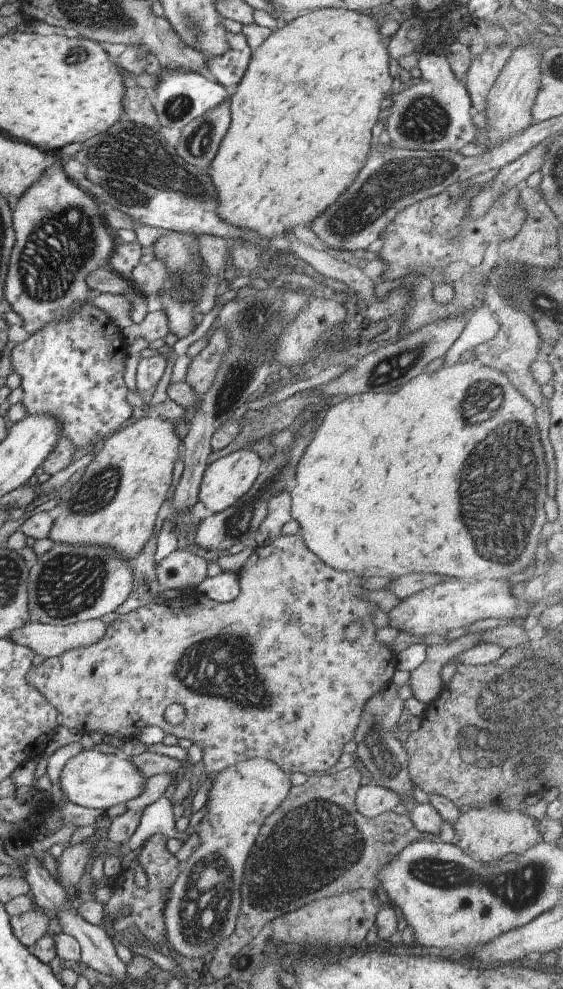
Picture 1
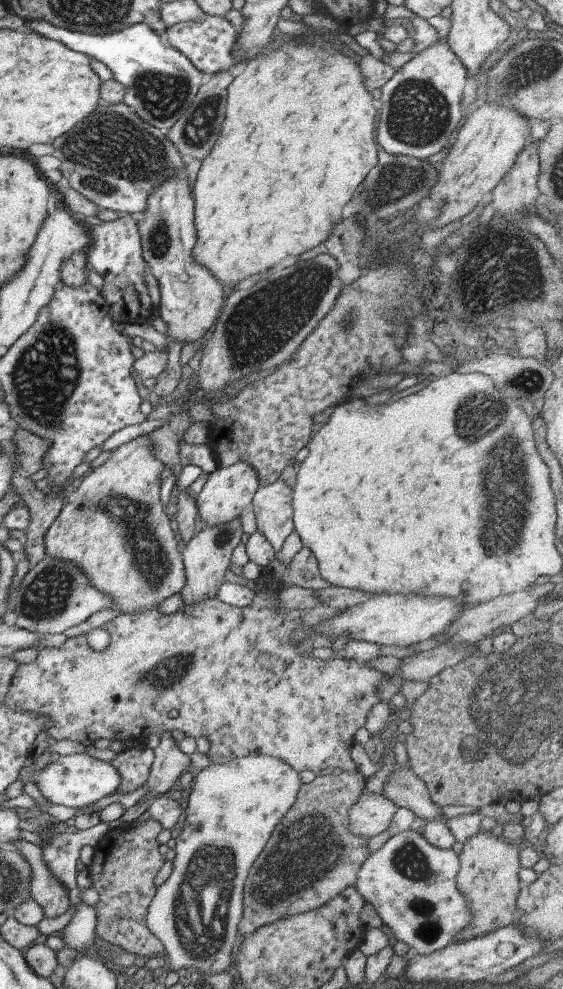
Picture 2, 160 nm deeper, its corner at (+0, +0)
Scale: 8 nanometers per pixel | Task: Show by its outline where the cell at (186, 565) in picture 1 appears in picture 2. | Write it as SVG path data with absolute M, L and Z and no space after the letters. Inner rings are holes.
M146 435L136 437L129 442L119 445L110 455L109 458L101 463L97 468L89 470L75 484L73 490L67 493L67 504L61 507L55 520L49 525L47 532L44 534L45 552L49 557L72 564L76 566L89 581L89 584L105 595L112 601L111 609L117 610L120 614L136 614L147 612L149 609L156 609L157 604L173 594L177 594L184 585L184 564L179 552L179 542L173 537L170 531L169 516L165 514L163 504L159 502L159 473L163 464L160 463L149 451Z

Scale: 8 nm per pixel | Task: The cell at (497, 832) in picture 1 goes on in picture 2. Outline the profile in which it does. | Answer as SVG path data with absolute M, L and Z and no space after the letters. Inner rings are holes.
M488 831L477 832L462 844L458 856L459 868L455 877L457 890L464 897L470 913L470 928L461 929L453 938L453 943L460 943L493 932L499 927L510 925L515 910L516 898L521 881L517 878L519 863L518 851L514 841L507 841L502 836L494 838Z

